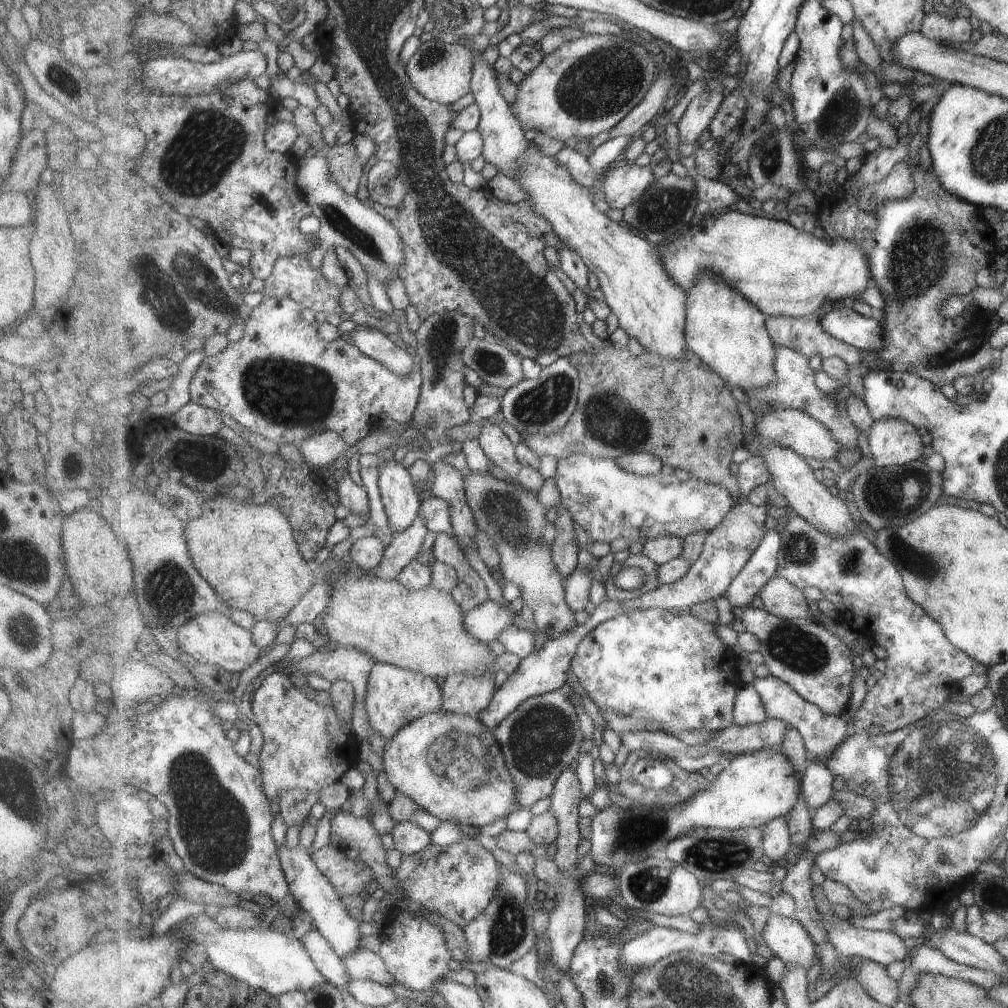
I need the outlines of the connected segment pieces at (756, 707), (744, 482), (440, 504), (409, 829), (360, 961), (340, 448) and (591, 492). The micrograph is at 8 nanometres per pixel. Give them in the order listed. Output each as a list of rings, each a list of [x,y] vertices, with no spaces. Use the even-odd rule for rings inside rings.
[[[746,685],[737,694],[734,719],[736,725],[763,723],[769,718],[765,704],[752,685]]]
[[[752,456],[739,465],[736,477],[740,483],[740,502],[747,502],[747,498],[758,488],[773,480],[773,474],[768,470],[762,457]]]
[[[432,496],[422,502],[420,515],[424,517],[427,527],[431,532],[447,534],[448,536],[451,536],[461,548],[463,548],[463,544],[454,534],[452,507],[449,502]]]
[[[410,821],[396,823],[392,837],[395,848],[405,855],[416,854],[433,843],[431,833]]]
[[[364,948],[361,953],[356,953],[351,957],[343,959],[349,968],[349,973],[353,981],[360,979],[370,979],[371,981],[382,983],[383,985],[394,986],[397,983],[389,972],[384,961],[375,954]]]
[[[334,431],[311,433],[302,443],[299,452],[311,466],[325,468],[347,452],[349,444]]]
[[[574,453],[558,462],[555,484],[560,504],[569,510],[588,538],[611,543],[624,537],[630,543],[672,535],[687,539],[691,534],[715,531],[736,506],[736,498],[723,486],[695,476],[678,481],[673,475],[637,475],[624,470],[615,459]]]

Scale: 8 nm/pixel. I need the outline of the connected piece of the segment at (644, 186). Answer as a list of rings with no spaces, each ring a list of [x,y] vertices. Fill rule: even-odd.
[[[629,161],[612,166],[602,187],[609,208],[625,210],[640,200],[653,182],[656,182],[655,172],[649,166],[641,167]]]

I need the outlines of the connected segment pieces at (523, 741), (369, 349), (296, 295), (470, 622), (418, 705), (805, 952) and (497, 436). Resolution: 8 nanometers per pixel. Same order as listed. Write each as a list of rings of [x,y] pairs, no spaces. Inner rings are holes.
[[[563,689],[529,698],[494,732],[515,782],[516,802],[519,808],[525,809],[553,795],[559,776],[580,758],[584,739],[575,706],[565,696]]]
[[[356,325],[351,331],[354,346],[361,350],[362,354],[383,363],[389,370],[397,375],[411,375],[416,368],[415,353],[409,348],[399,346],[393,342],[393,337],[383,334],[379,330],[368,328],[368,325]]]
[[[307,253],[299,254],[297,257],[282,258],[276,263],[274,274],[264,281],[264,297],[278,297],[281,299],[292,299],[301,304],[305,309],[313,312],[324,312],[341,314],[343,306],[341,302],[341,290],[339,286],[333,286],[320,269],[313,268],[311,260],[307,260]]]
[[[520,597],[509,604],[509,607],[505,608],[493,600],[486,601],[464,614],[464,626],[475,639],[479,639],[485,645],[498,640],[499,634],[513,625],[515,612],[520,614],[524,601]]]
[[[377,663],[371,672],[366,690],[366,712],[374,730],[389,740],[413,720],[443,710],[442,686],[436,684],[435,680],[418,671],[401,669],[388,663]]]
[[[770,913],[762,938],[785,966],[802,965],[807,969],[813,966],[818,953],[818,950],[815,950],[816,943],[805,926],[795,918]]]
[[[486,422],[480,430],[480,444],[483,451],[495,465],[498,465],[508,476],[514,479],[522,468],[521,462],[515,454],[515,444],[509,440],[509,436],[495,423]]]

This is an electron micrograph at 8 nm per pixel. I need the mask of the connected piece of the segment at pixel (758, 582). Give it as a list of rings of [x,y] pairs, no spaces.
[[[776,528],[766,530],[763,543],[760,548],[753,554],[748,566],[737,576],[732,586],[728,589],[727,596],[730,597],[733,606],[747,607],[755,600],[755,596],[759,596],[760,591],[771,581],[773,578],[778,577],[780,559],[779,554],[782,548],[782,533]]]

